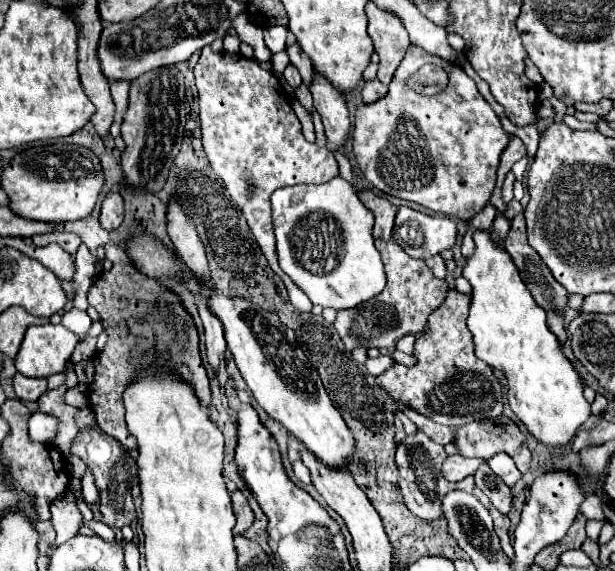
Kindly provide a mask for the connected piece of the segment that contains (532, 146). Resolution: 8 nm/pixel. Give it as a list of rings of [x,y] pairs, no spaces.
[[[500,118],[500,122],[502,122],[502,128],[504,128],[504,130],[516,134],[516,136],[524,142],[524,146],[526,146],[526,156],[528,156],[528,158],[534,158],[536,148],[538,148],[538,138],[540,138],[536,124],[532,122],[532,124],[528,124],[528,126],[518,128],[518,126],[514,126],[512,122],[508,122],[506,118]]]

